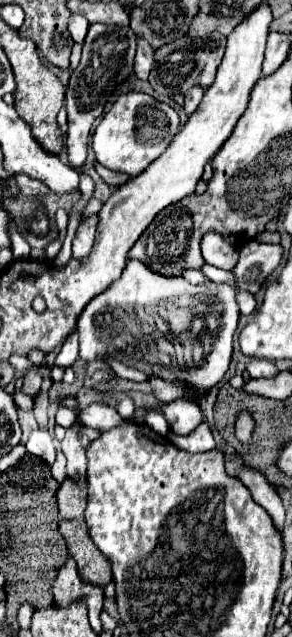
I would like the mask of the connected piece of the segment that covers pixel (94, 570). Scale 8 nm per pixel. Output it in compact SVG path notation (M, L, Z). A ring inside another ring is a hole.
M65 478L63 484L57 490L57 504L59 504L59 530L67 542L69 554L75 556L77 564L79 564L79 574L83 576L83 580L91 580L91 584L99 584L101 588L105 584L111 582L111 564L107 560L107 556L103 552L99 552L99 548L93 544L87 524L85 524L85 506L87 506L87 484L85 480L71 480Z

